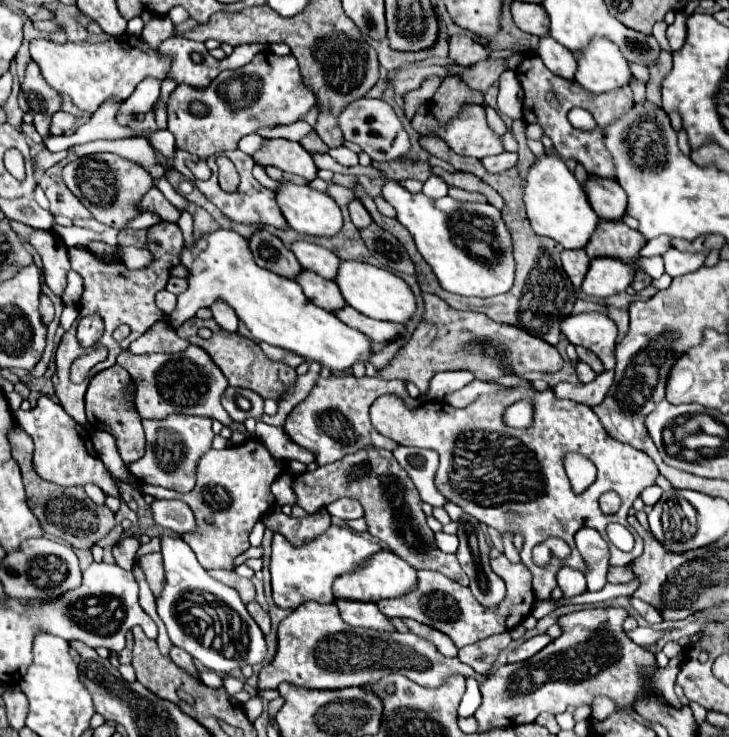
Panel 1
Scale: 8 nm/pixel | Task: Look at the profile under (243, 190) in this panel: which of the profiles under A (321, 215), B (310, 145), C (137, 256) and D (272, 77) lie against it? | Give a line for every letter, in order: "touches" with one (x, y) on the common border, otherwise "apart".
A: touches (281, 210)
B: apart
C: apart
D: touches (189, 152)

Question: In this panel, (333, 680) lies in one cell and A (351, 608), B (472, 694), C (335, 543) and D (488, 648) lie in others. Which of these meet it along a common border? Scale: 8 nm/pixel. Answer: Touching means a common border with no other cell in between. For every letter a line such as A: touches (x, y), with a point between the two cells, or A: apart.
A: touches (359, 627)
B: touches (473, 678)
C: touches (314, 601)
D: touches (469, 666)

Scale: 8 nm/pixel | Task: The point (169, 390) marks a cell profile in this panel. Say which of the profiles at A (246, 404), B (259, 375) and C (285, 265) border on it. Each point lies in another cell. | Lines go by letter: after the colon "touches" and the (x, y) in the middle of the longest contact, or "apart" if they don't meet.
A: touches (225, 408)
B: touches (216, 364)
C: apart

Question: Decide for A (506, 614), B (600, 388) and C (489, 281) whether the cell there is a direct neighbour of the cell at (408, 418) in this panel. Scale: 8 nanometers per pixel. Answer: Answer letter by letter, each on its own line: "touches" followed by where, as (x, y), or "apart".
A: touches (532, 577)
B: touches (570, 399)
C: apart

